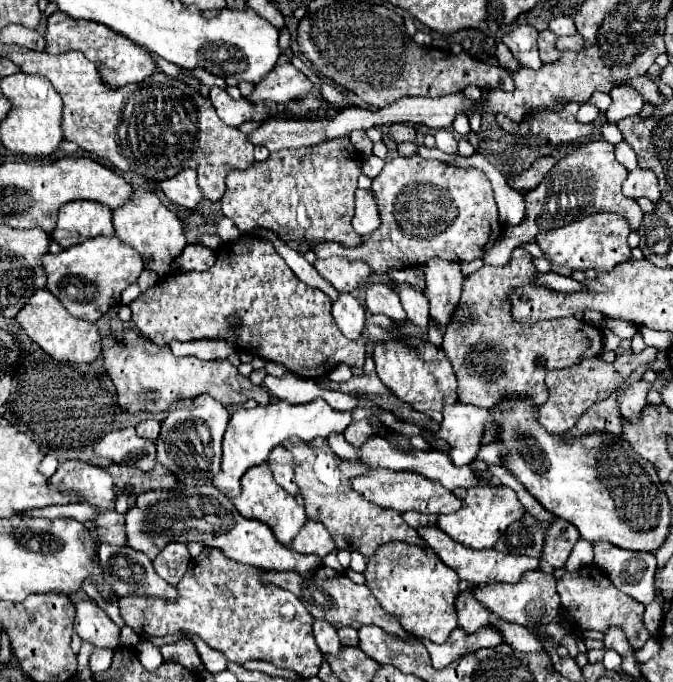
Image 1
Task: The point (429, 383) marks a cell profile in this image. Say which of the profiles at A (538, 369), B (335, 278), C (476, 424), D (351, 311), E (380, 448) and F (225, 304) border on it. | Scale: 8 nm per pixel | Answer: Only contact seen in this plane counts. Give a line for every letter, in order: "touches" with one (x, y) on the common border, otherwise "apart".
A: touches (453, 372)
B: apart
C: touches (444, 409)
D: apart
E: apart
F: touches (389, 340)

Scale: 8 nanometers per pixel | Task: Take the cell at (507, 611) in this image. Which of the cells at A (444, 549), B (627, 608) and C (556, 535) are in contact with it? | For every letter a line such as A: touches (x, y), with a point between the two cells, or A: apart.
A: touches (506, 582)
B: touches (559, 595)
C: touches (545, 572)

